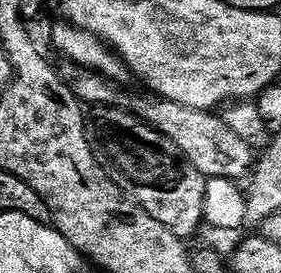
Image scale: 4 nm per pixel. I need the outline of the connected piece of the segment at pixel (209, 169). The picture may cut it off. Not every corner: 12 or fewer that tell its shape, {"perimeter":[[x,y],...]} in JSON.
{"perimeter":[[73,62],[60,75],[89,107],[129,107],[208,180],[239,181],[254,150],[210,110],[119,96]]}

